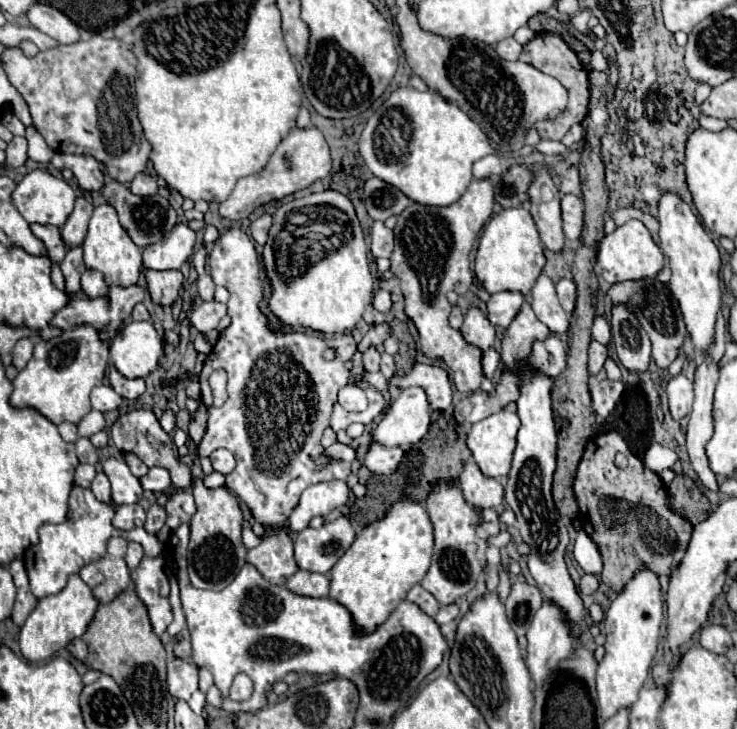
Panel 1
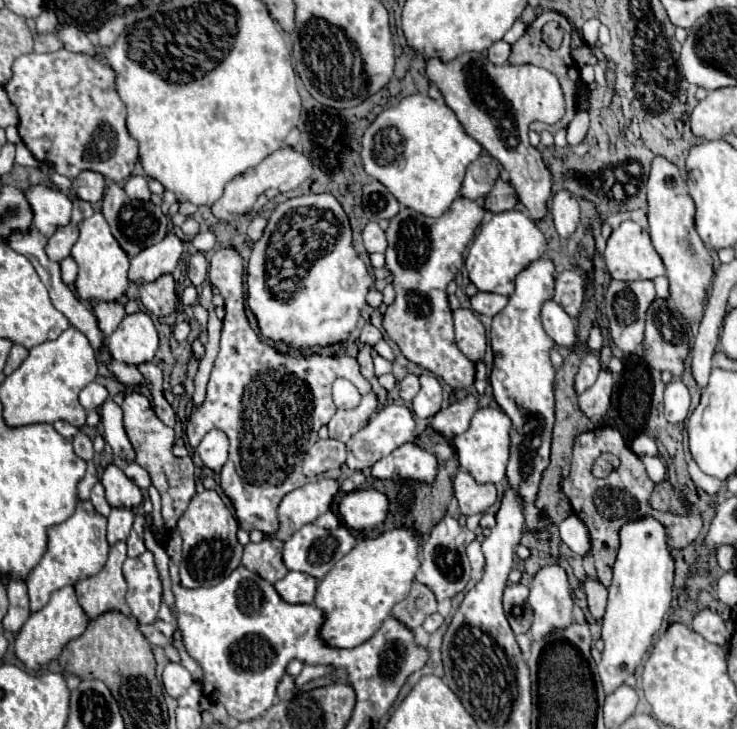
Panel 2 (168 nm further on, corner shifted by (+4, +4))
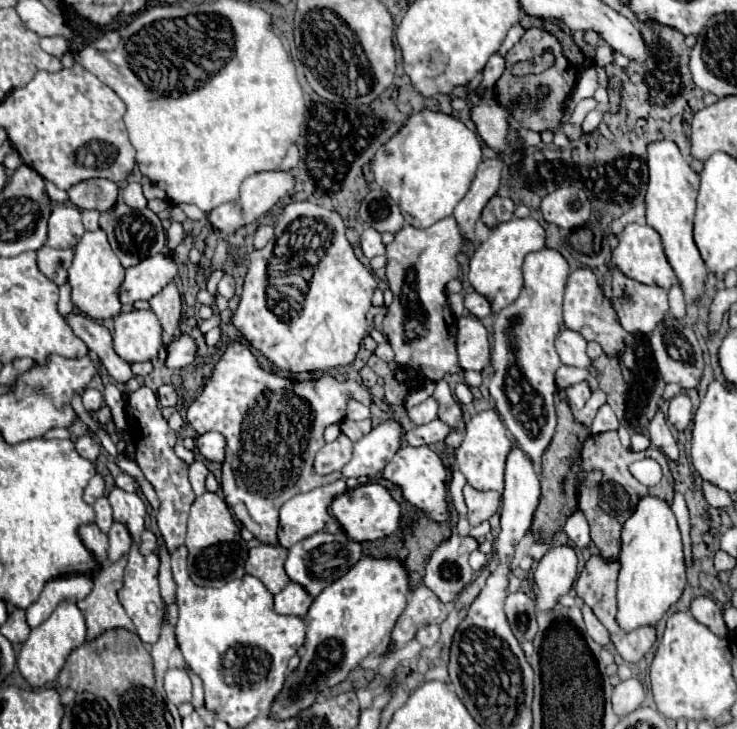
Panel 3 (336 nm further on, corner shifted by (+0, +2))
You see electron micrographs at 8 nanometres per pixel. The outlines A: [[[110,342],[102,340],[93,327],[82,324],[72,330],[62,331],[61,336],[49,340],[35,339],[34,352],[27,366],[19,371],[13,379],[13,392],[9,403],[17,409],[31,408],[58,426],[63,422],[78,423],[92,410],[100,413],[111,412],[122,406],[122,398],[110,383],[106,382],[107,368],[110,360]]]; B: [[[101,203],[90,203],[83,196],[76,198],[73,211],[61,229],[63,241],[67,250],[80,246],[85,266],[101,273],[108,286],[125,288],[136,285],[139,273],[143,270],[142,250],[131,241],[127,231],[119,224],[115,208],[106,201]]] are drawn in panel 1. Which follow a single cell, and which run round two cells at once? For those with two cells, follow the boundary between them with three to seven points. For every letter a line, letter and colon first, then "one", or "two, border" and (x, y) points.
A: two, border (105, 382), (96, 385), (90, 391), (89, 401), (92, 409)
B: two, border (95, 204), (87, 225), (80, 246)

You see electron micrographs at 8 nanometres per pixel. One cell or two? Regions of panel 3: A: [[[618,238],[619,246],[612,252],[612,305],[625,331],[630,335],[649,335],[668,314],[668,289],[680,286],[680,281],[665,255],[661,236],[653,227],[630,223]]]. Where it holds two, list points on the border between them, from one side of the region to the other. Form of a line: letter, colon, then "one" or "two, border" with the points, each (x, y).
A: two, border (614, 268), (618, 268), (634, 280), (645, 284), (656, 284), (667, 290)

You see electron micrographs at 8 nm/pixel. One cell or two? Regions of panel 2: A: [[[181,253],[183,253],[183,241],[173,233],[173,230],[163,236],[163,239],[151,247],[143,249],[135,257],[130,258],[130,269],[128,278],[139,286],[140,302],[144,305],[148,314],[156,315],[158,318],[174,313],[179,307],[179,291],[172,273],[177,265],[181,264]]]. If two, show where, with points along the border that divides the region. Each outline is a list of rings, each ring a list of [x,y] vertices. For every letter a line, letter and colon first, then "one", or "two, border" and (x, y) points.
A: two, border (171, 274), (161, 274), (153, 280), (144, 281), (139, 286)

